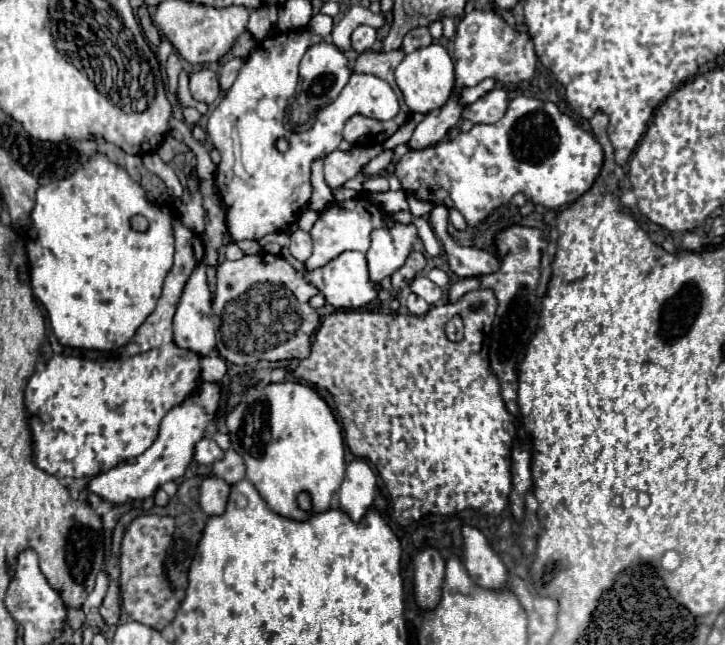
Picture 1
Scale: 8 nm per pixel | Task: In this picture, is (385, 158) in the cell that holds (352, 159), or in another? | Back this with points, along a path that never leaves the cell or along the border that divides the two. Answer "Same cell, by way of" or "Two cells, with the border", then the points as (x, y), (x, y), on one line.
Two cells, with the border (360, 176), (360, 171), (369, 160), (382, 154), (385, 150), (392, 149)

